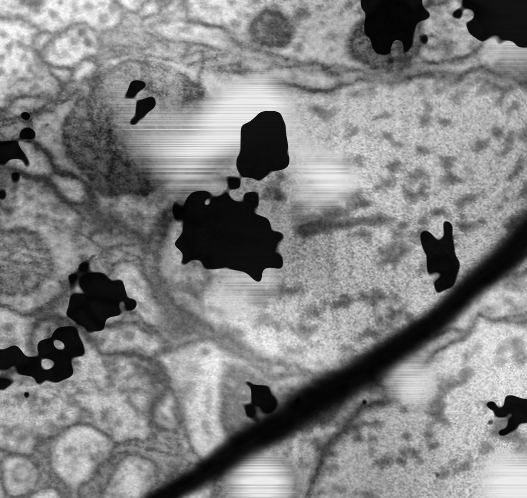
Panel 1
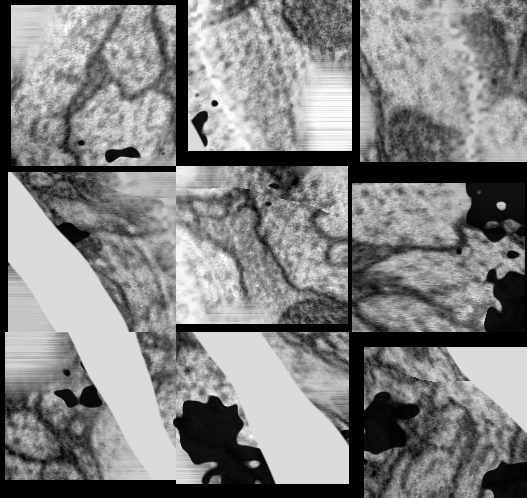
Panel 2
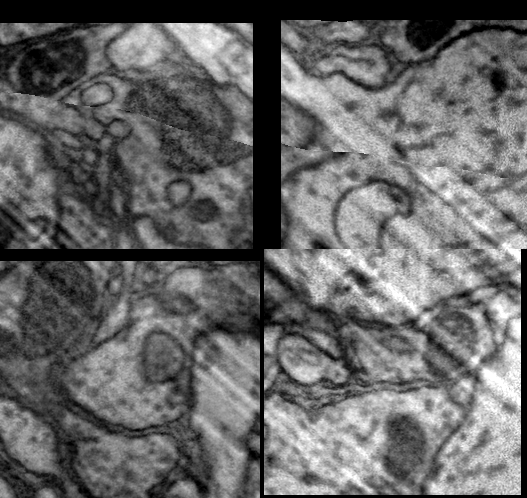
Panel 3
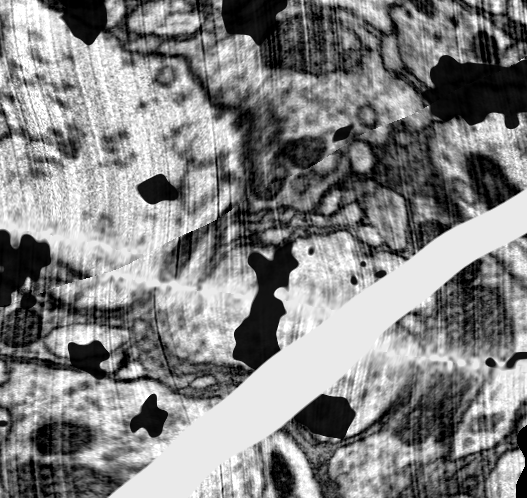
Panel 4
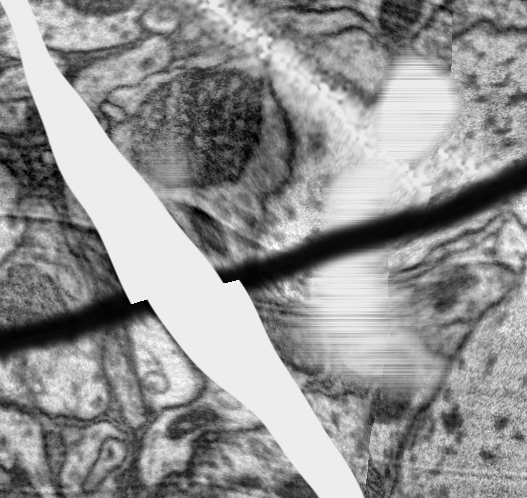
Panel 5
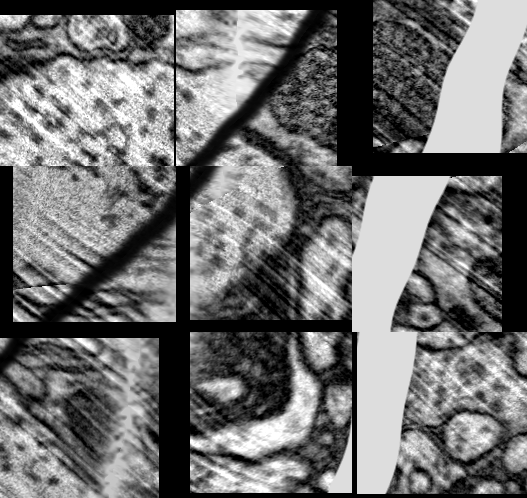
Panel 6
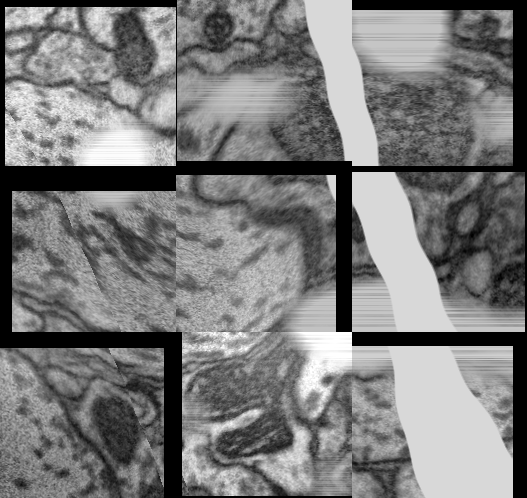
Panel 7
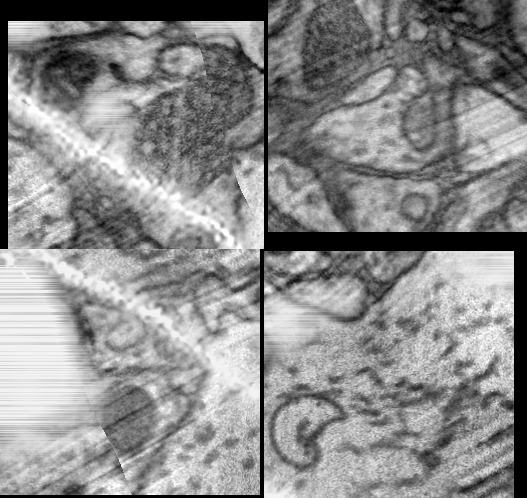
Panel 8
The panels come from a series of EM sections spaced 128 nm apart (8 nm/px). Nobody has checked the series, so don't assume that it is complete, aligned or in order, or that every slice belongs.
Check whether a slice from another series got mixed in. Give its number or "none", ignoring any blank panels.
2

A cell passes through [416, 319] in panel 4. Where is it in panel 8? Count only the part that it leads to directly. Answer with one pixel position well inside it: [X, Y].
[379, 82]

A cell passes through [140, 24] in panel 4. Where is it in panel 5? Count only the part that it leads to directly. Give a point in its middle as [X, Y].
[357, 54]

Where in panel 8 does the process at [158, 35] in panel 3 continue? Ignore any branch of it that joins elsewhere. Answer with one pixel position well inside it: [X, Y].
[182, 60]

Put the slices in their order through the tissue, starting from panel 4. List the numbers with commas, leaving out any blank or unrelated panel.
4, 3, 8, 5, 7, 6, 1

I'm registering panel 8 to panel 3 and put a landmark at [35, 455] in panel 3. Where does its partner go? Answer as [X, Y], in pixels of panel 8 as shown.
[293, 202]

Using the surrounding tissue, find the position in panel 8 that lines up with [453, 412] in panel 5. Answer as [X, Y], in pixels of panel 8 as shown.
[200, 435]

